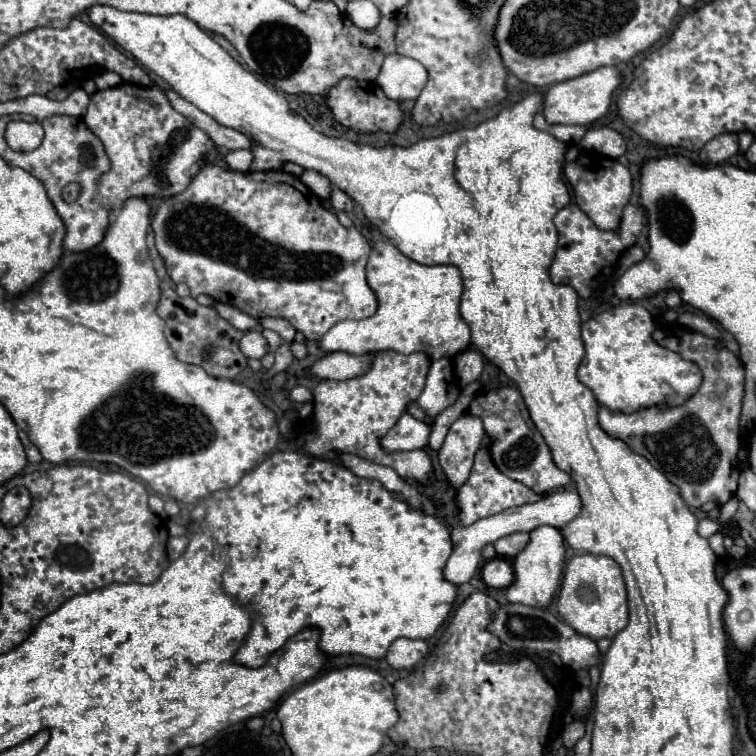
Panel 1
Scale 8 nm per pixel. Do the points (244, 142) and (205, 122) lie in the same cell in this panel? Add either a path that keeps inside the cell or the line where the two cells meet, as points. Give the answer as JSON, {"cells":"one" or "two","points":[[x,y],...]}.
{"cells":"one","points":[[230,144]]}

